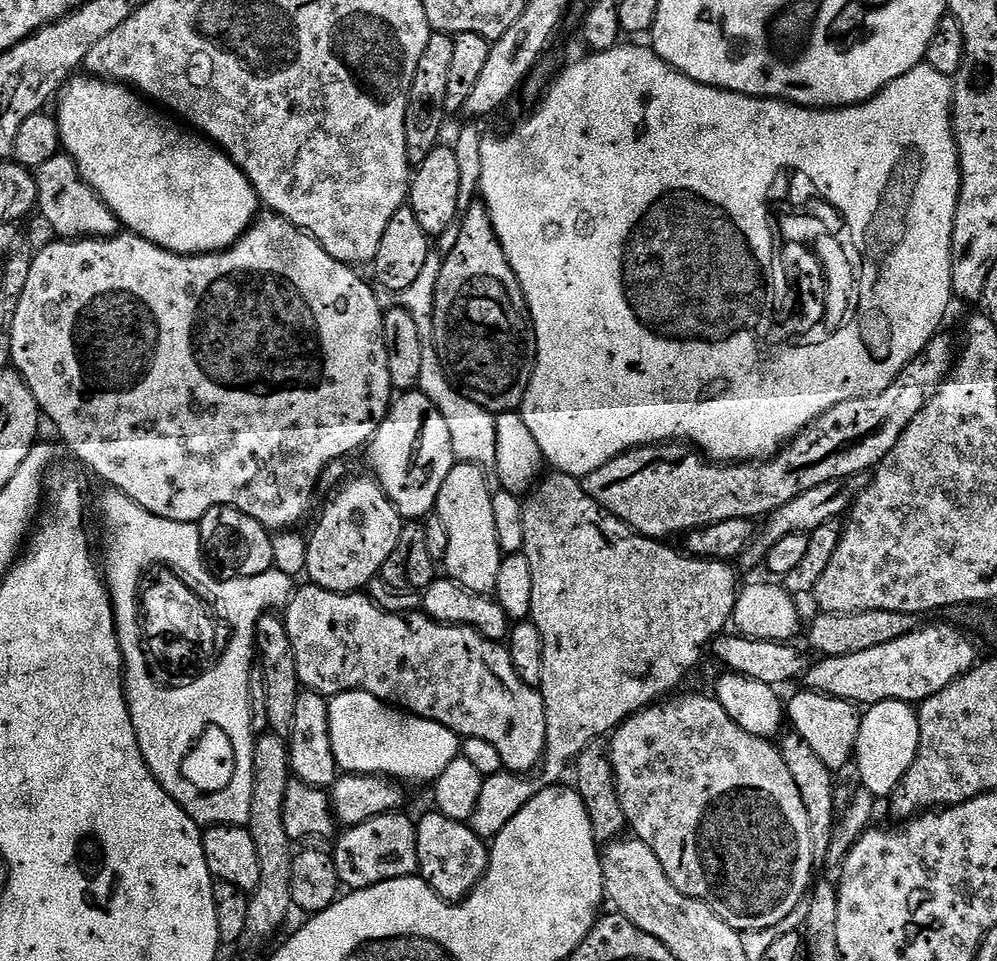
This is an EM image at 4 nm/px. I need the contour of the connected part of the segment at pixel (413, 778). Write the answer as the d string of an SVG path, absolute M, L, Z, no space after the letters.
M340 692L328 700L328 713L330 714L330 742L334 746L336 766L344 774L357 772L360 776L386 776L397 782L403 782L408 786L411 786L411 784L431 785L442 774L442 770L446 770L446 766L450 766L450 762L454 762L454 758L461 755L462 752L461 737L456 736L446 726L442 726L438 722L427 720L421 716L415 716L413 712L405 712L404 709L397 708L391 704L385 704L383 700L374 698L374 694L366 694L365 692Z

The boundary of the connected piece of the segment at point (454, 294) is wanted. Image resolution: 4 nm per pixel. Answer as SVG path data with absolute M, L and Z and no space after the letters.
M483 203L472 204L470 210L463 213L459 226L458 242L454 242L454 250L443 257L438 274L432 311L431 347L436 348L434 356L442 365L443 375L470 402L493 414L515 412L523 405L524 395L532 381L532 371L536 365L536 329L532 326L532 316L528 313L522 286L502 250Z

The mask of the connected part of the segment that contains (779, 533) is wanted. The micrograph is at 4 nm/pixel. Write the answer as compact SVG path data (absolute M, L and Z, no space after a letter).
M861 474L859 476L848 476L845 480L835 480L834 482L826 482L822 486L814 486L814 490L806 490L806 494L798 494L798 498L790 498L790 502L786 502L786 506L782 506L777 512L772 513L763 521L762 527L759 529L758 535L753 540L752 545L744 551L740 557L738 564L741 569L756 568L765 563L766 557L770 549L776 543L782 542L782 538L786 538L790 534L807 534L818 530L818 526L822 526L826 522L843 517L856 503L856 499L868 489L869 477Z

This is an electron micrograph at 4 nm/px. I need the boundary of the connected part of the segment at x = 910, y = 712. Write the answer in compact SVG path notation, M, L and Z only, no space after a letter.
M887 700L871 705L860 717L854 757L854 768L860 771L860 780L864 783L861 784L863 791L873 798L891 797L914 762L919 741L920 717L913 705L902 700Z

